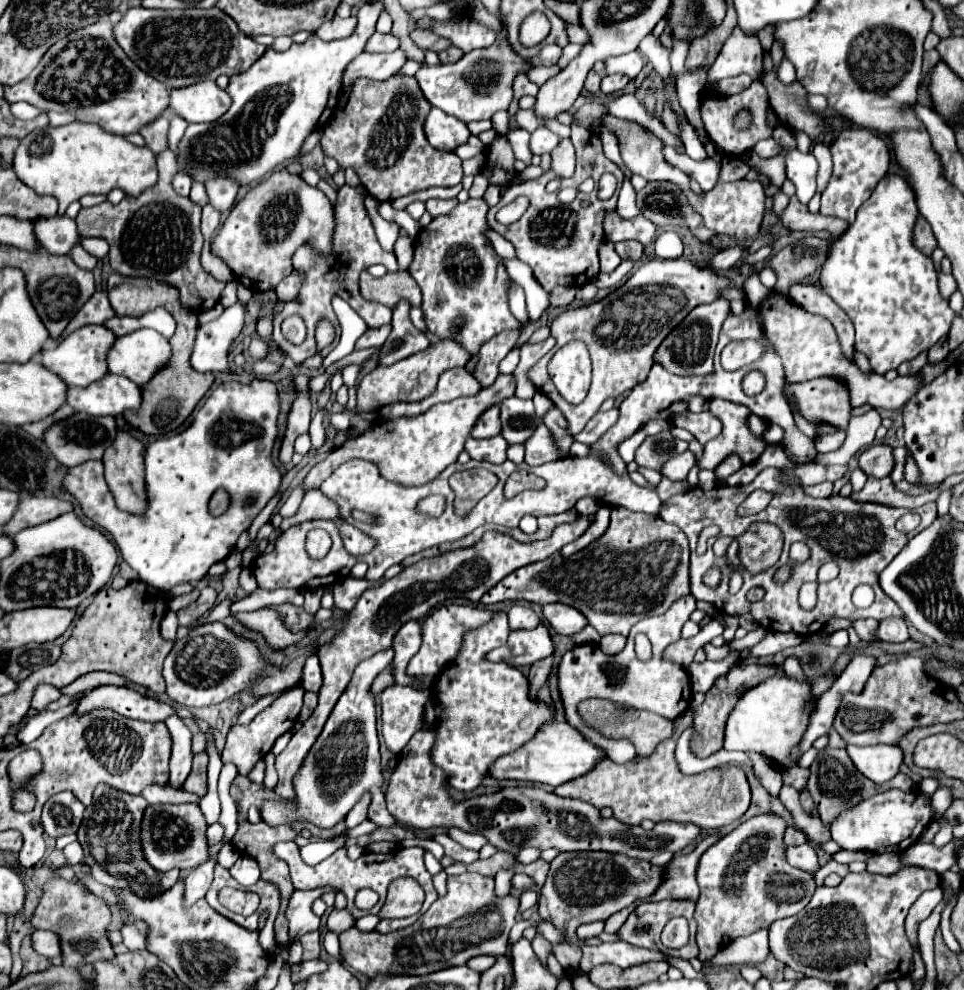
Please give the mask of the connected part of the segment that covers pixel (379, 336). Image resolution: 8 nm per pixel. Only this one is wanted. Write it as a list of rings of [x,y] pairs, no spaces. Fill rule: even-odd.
[[[381,326],[381,328],[375,328],[375,330],[367,330],[355,344],[355,350],[363,350],[363,348],[373,348],[373,346],[381,346],[387,336],[391,332],[391,326]]]

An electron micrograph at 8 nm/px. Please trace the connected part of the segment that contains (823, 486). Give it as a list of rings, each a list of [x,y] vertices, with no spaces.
[[[821,482],[817,486],[809,486],[807,494],[811,494],[813,498],[825,498],[831,496],[831,490],[833,490],[833,482]]]

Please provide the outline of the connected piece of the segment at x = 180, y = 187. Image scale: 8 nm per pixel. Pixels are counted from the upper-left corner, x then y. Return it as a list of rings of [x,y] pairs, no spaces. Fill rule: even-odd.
[[[177,172],[173,176],[173,190],[181,196],[189,196],[189,188],[191,188],[191,176],[183,174],[183,172]]]

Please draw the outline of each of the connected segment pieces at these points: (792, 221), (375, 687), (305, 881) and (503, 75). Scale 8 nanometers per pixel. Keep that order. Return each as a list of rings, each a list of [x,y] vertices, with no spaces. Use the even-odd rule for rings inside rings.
[[[791,196],[787,208],[779,216],[781,224],[789,230],[827,230],[833,236],[839,236],[847,230],[847,222],[831,216],[821,216],[821,214],[811,214],[805,204],[797,200],[797,196]]]
[[[385,668],[383,674],[379,674],[379,676],[373,680],[373,684],[371,684],[371,694],[373,694],[373,696],[379,696],[381,690],[385,690],[385,688],[391,686],[391,684],[395,684],[393,672],[391,672],[391,668]]]
[[[277,842],[273,846],[273,854],[279,858],[279,860],[285,860],[289,864],[289,870],[291,870],[291,880],[295,884],[297,890],[313,890],[313,888],[319,888],[319,886],[335,886],[339,892],[343,892],[349,900],[347,904],[347,910],[355,916],[355,918],[361,918],[365,914],[377,914],[385,902],[385,892],[387,892],[387,886],[399,878],[399,876],[411,876],[415,878],[423,888],[425,888],[425,904],[423,904],[423,910],[421,914],[435,902],[435,888],[433,888],[433,882],[431,882],[431,874],[427,872],[425,864],[423,864],[423,848],[419,846],[413,846],[413,848],[399,848],[399,850],[393,850],[393,852],[387,852],[387,854],[375,854],[375,852],[365,852],[359,860],[349,860],[347,854],[345,854],[345,848],[337,850],[333,856],[329,856],[327,860],[319,862],[317,866],[309,866],[301,860],[299,852],[297,852],[297,844],[295,842]],[[363,888],[371,888],[379,894],[379,902],[371,908],[371,910],[359,910],[355,906],[355,894]]]
[[[503,28],[503,40],[495,42],[489,48],[467,52],[457,64],[441,64],[441,66],[423,66],[417,70],[415,80],[423,90],[423,96],[431,106],[441,108],[445,114],[459,118],[461,122],[473,120],[489,120],[497,110],[507,110],[513,100],[513,78],[519,72],[529,72],[535,66],[551,66],[557,64],[561,56],[561,48],[551,44],[543,46],[539,56],[535,58],[521,58],[517,56],[511,46],[507,44],[507,32]]]

